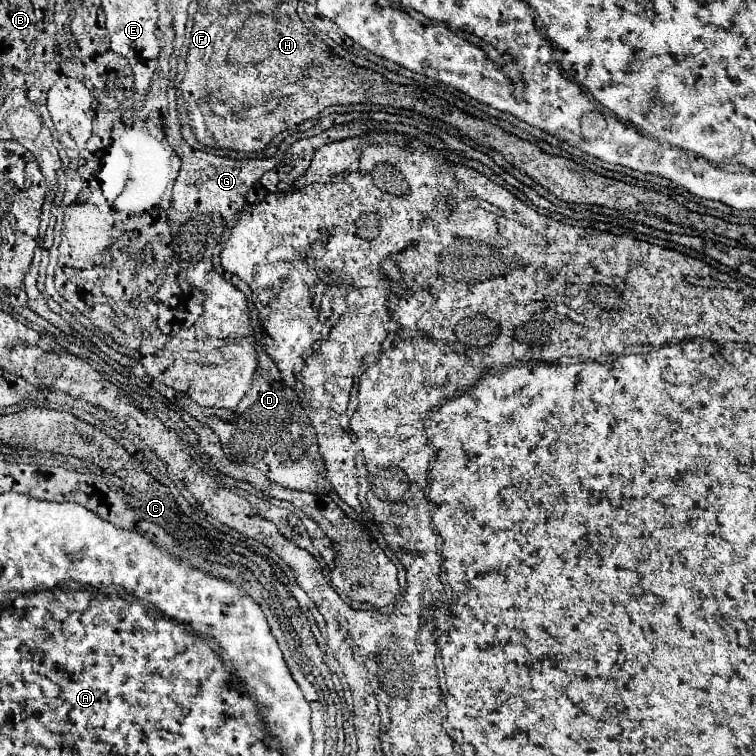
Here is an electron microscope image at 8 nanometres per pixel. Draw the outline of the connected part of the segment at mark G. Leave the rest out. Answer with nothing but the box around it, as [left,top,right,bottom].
[128,137,290,409]

